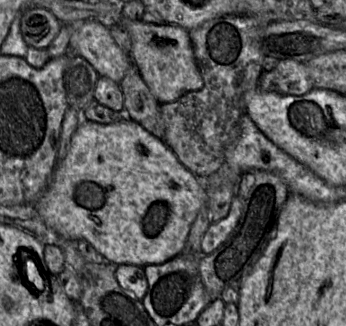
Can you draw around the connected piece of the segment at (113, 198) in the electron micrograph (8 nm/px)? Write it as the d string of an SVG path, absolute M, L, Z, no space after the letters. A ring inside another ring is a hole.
M126 116L122 120L111 124L102 124L87 119L82 120L71 138L66 157L57 163L49 185L33 203L33 206L44 220L48 229L56 233L59 237L74 241L79 239L87 240L104 256L105 261L111 262L114 265L133 264L144 267L148 264L164 263L181 253L189 235L191 225L198 211L206 201L207 192L202 180L179 161L165 141L154 136L138 122Z

